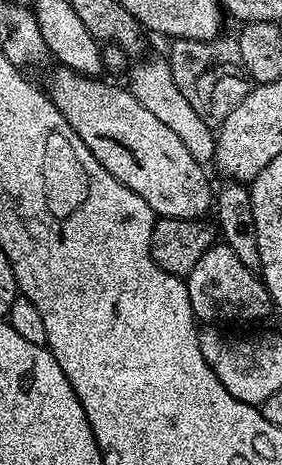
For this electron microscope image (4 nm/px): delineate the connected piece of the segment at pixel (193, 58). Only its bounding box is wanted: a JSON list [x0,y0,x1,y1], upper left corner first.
[166,38,254,126]

